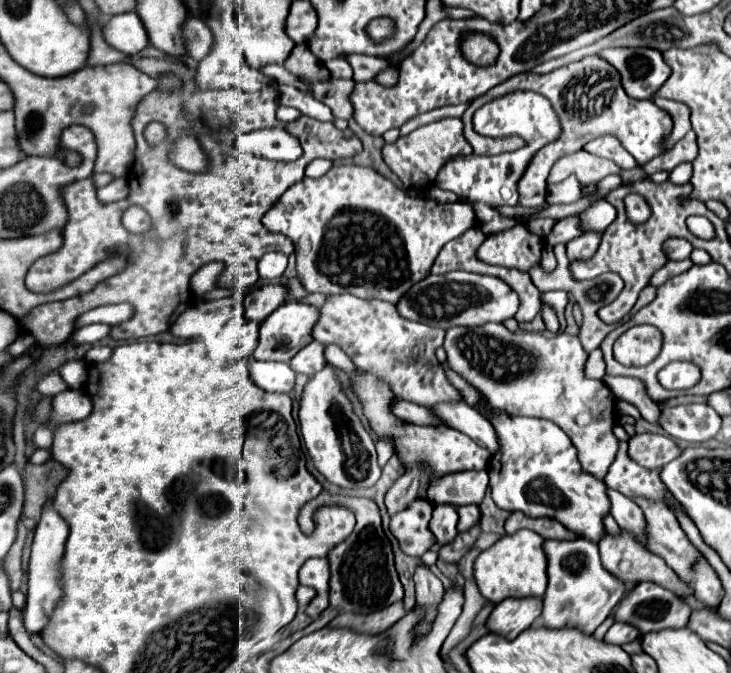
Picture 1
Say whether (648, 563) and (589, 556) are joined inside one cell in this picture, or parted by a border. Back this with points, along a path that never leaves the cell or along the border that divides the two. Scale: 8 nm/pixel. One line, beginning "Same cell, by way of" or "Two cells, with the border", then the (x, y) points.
Two cells, with the border (598, 543), (603, 566), (627, 586)

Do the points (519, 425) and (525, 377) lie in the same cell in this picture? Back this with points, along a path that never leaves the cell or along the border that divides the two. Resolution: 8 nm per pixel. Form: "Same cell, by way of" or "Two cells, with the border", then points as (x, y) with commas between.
Two cells, with the border (470, 384), (485, 393), (493, 408), (504, 410), (513, 416), (528, 416), (550, 420), (557, 424), (557, 426), (560, 426), (572, 441)

